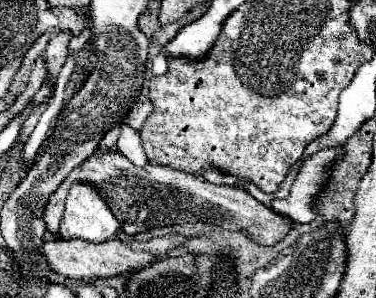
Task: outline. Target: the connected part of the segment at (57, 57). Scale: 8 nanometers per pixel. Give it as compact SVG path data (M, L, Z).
M60 31L54 33L48 41L44 59L46 59L46 67L48 67L48 75L52 79L58 77L64 61L66 61L66 53L68 53L68 41L70 41L70 33L68 31Z

